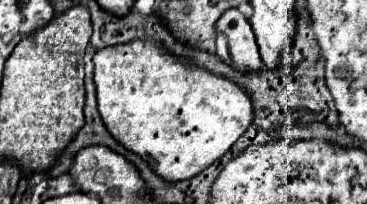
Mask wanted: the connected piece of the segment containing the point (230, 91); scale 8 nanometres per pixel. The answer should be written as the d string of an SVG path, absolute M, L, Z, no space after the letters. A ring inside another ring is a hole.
M132 40L94 54L94 84L98 112L112 136L128 150L140 154L152 170L168 182L196 176L200 170L224 156L254 120L252 98L232 78L214 74L190 58L164 52L158 40Z

